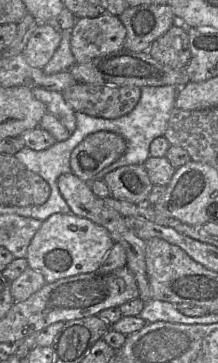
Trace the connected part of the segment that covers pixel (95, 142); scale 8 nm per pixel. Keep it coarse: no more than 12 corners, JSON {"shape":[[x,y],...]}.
{"shape":[[87,135],[71,152],[71,172],[85,182],[126,151],[123,136]]}

